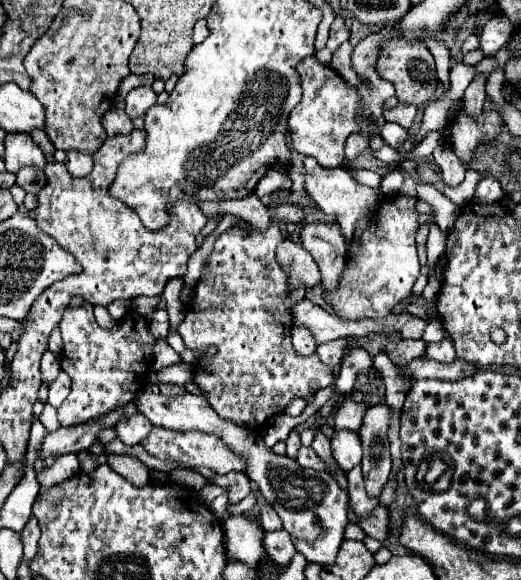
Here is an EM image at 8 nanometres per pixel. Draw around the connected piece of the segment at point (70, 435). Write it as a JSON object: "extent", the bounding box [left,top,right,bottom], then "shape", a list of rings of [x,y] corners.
{"extent":[39,402,137,458],"shape":[[[131,402],[127,406],[117,408],[117,412],[109,412],[105,416],[105,420],[87,422],[87,424],[73,426],[73,428],[59,428],[59,430],[45,436],[45,440],[41,442],[41,448],[39,448],[39,458],[61,456],[61,454],[69,454],[69,452],[79,454],[81,450],[87,450],[87,448],[93,446],[99,430],[113,428],[113,424],[121,416],[129,416],[129,414],[135,414],[135,412],[137,412],[137,406]]]}

